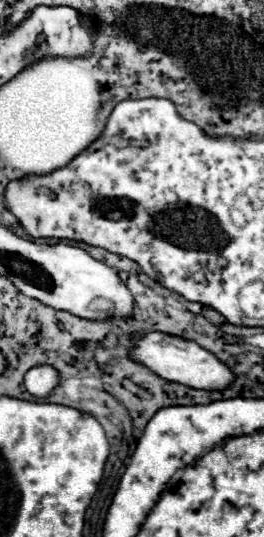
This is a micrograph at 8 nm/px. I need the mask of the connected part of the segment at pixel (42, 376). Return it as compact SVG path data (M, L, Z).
M35 366L25 374L25 388L35 398L47 398L59 384L59 372L53 366Z

